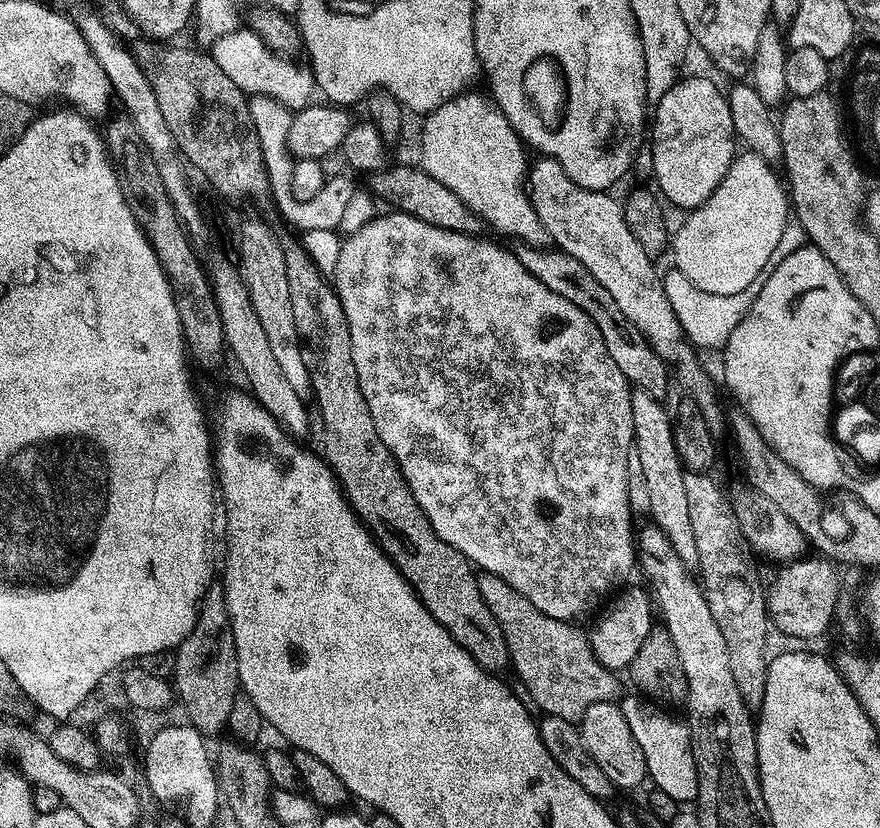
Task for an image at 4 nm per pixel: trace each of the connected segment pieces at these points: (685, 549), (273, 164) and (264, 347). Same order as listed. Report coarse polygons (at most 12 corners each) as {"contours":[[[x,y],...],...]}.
{"contours":[[[633,387],[651,523],[689,566],[694,526],[669,409]],[[274,98],[249,99],[264,148],[268,192],[301,233],[336,232],[352,192],[329,179],[310,201],[295,196],[288,151],[293,113]],[[243,281],[214,290],[224,343],[251,395],[289,437],[308,432]]]}

